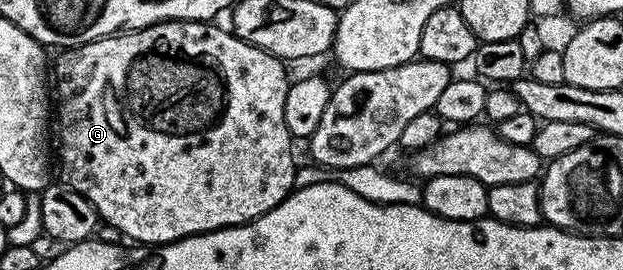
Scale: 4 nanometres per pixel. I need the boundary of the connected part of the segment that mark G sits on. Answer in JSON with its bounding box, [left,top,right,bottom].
[55,20,295,246]

